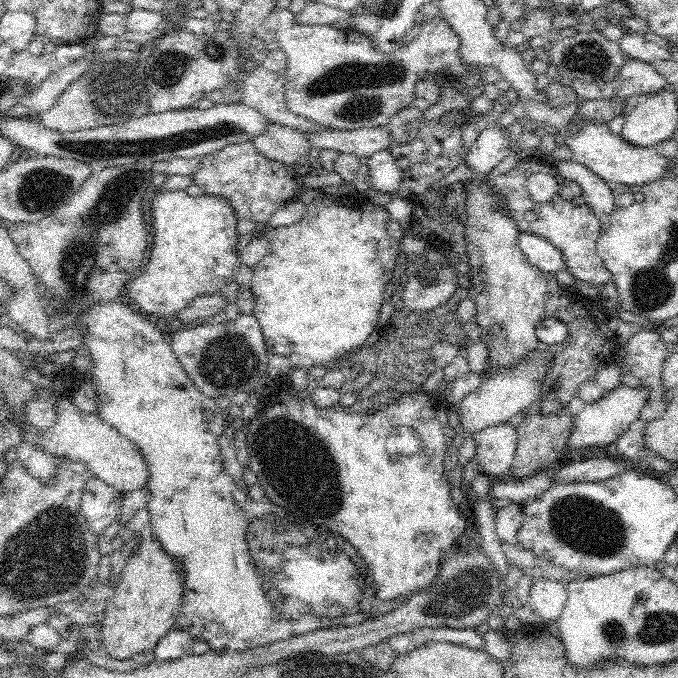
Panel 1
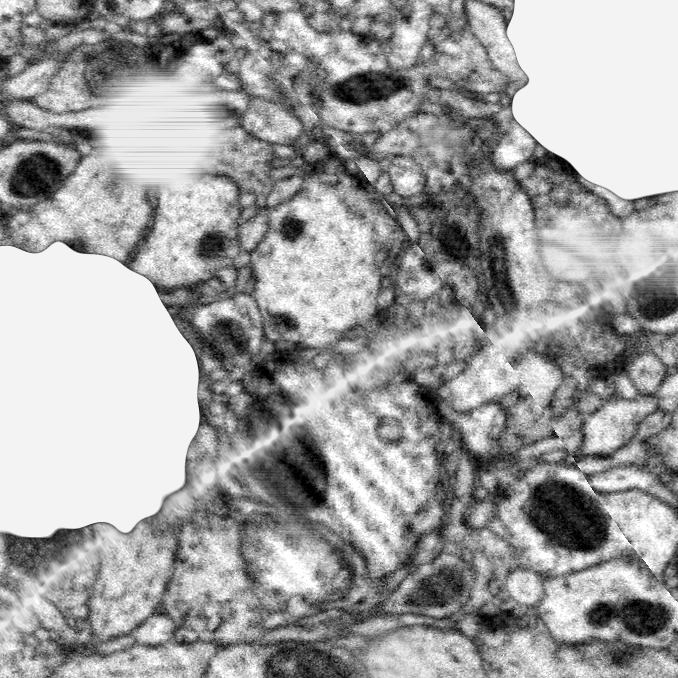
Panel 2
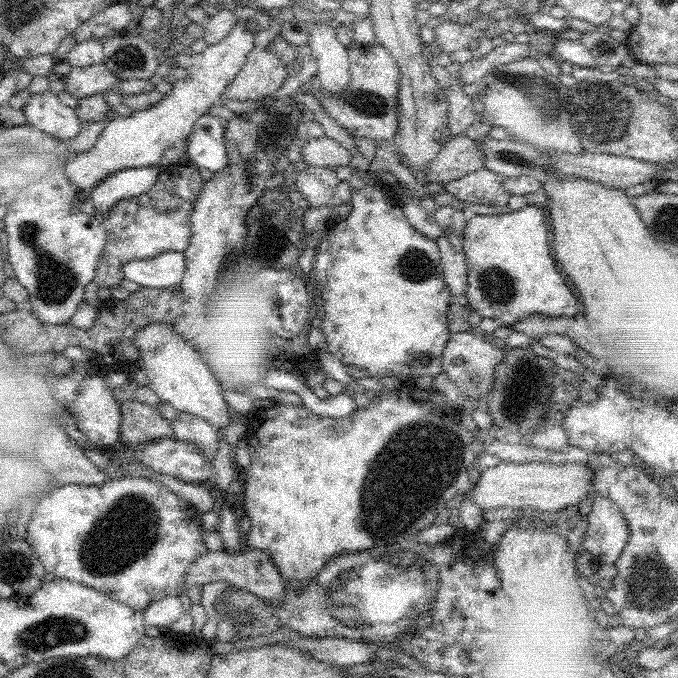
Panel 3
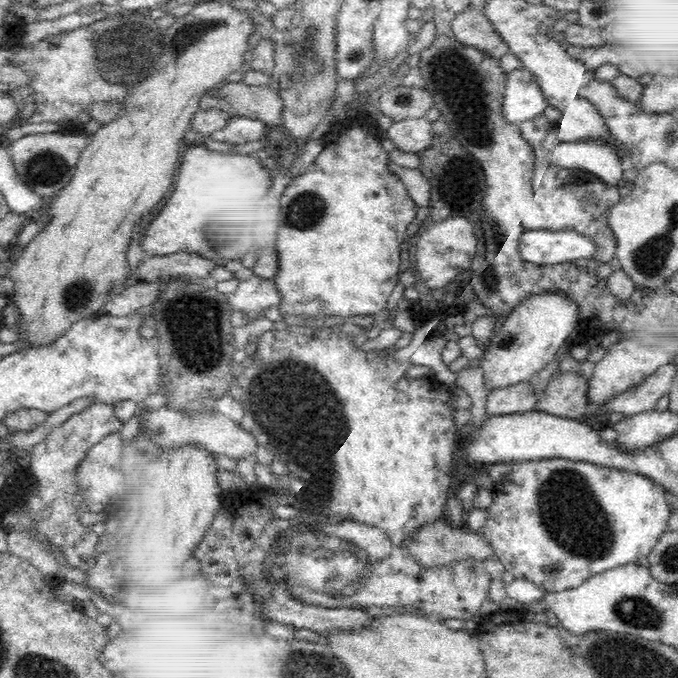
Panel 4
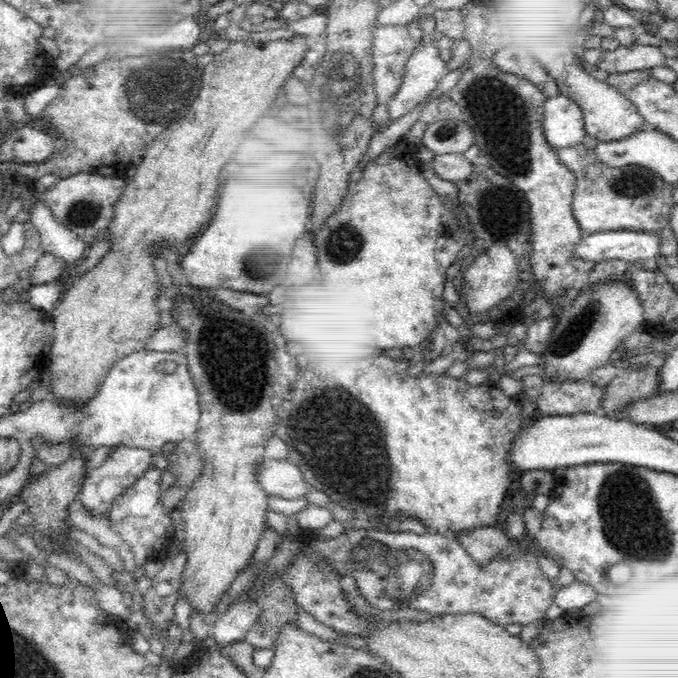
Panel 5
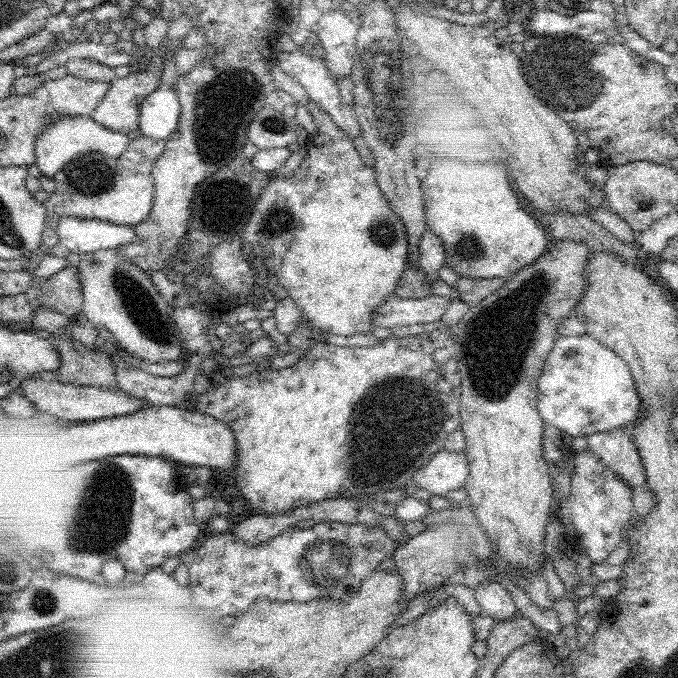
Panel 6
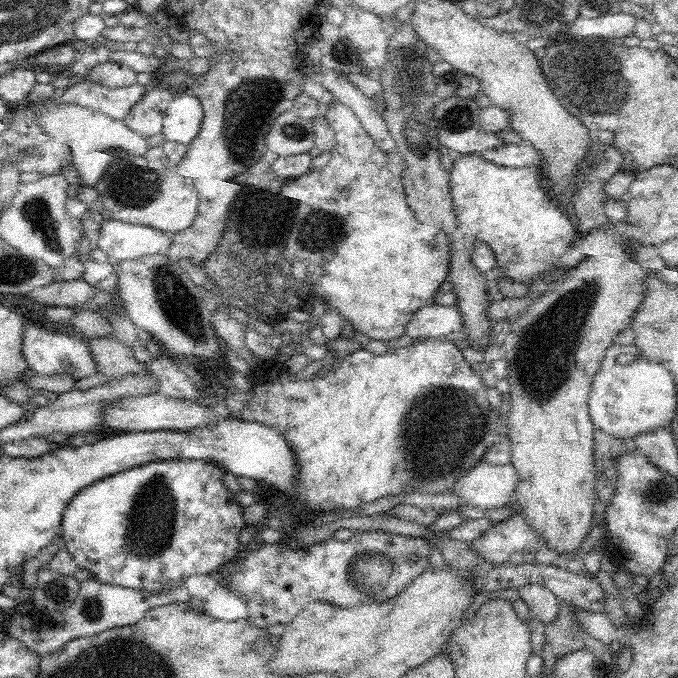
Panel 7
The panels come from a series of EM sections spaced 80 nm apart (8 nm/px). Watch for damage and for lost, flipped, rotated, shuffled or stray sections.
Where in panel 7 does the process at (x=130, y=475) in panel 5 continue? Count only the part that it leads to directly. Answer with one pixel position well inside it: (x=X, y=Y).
(x=661, y=448)

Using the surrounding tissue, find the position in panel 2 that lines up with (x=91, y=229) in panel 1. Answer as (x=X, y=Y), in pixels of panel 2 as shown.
(x=89, y=212)

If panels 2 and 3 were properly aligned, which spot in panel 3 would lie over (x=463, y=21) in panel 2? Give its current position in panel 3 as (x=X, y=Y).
(x=270, y=33)

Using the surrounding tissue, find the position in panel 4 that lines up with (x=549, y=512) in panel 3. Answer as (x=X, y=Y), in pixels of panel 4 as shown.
(x=164, y=456)

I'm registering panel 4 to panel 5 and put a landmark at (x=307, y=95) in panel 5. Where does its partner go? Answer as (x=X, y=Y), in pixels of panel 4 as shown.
(x=271, y=58)

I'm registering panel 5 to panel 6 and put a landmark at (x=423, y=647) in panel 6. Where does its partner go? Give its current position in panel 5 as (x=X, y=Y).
(x=313, y=656)

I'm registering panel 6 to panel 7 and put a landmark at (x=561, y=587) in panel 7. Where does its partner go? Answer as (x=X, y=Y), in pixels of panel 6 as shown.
(x=514, y=576)

